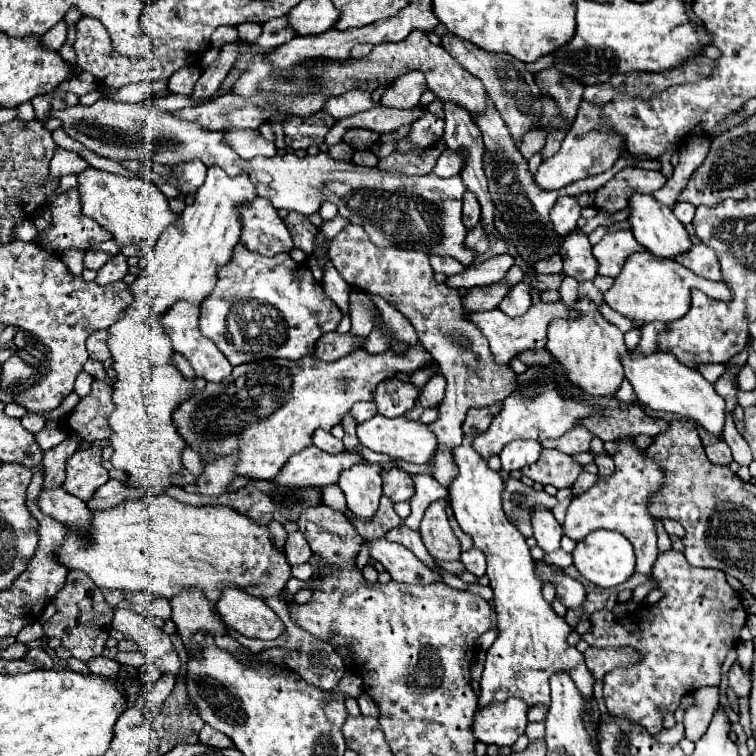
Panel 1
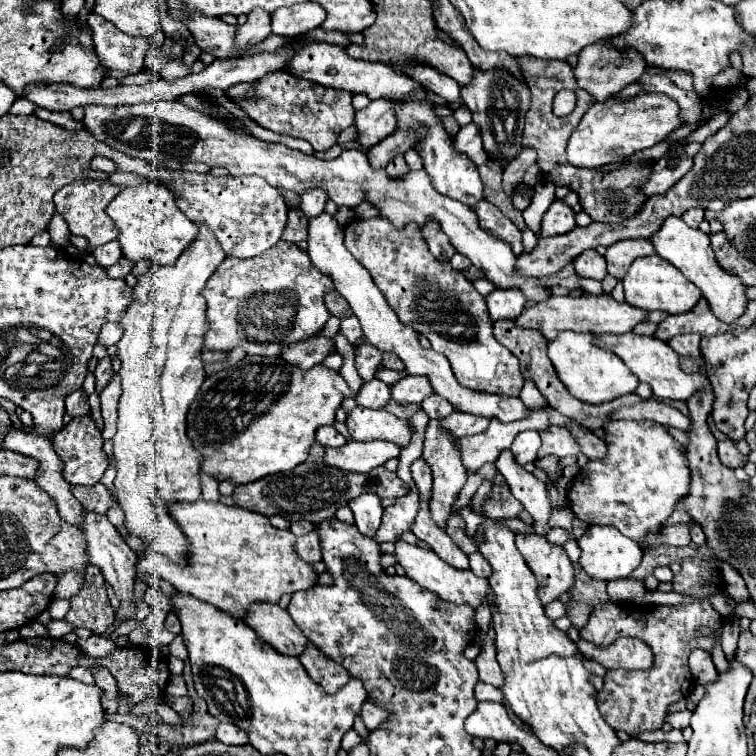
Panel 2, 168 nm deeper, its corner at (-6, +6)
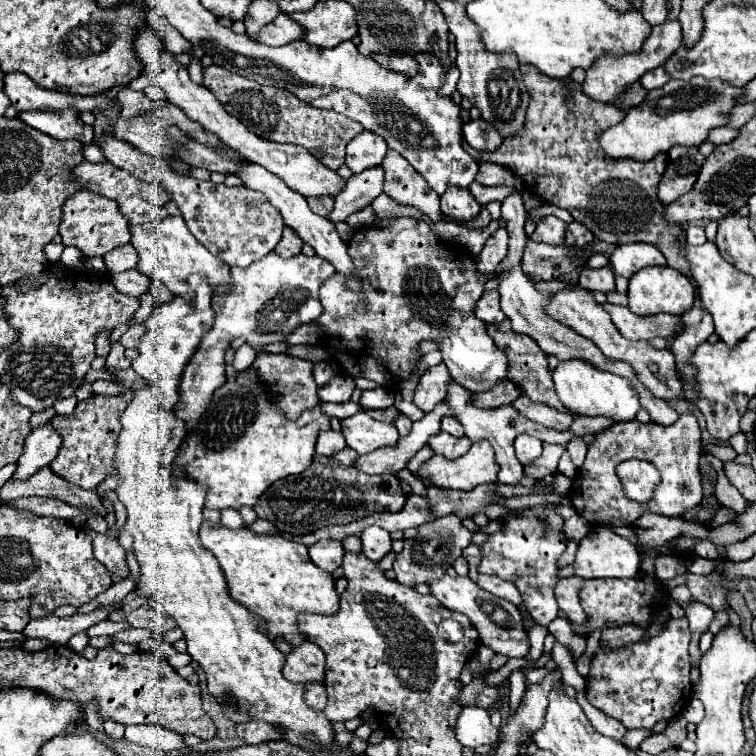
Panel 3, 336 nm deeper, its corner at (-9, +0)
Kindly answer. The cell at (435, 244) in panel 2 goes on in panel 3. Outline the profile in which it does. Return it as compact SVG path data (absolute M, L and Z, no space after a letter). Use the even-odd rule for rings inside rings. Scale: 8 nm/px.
M387 150L383 158L385 170L385 188L383 192L391 196L399 204L409 204L421 210L433 224L443 222L443 214L439 208L439 196L427 186L425 178L419 172L411 170L411 164L397 154L395 150Z

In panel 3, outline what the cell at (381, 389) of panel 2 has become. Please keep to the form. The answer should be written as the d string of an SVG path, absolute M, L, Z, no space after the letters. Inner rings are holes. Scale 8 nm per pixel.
M375 388L375 390L363 390L359 400L363 410L375 410L375 408L387 408L393 404L393 392L387 388Z

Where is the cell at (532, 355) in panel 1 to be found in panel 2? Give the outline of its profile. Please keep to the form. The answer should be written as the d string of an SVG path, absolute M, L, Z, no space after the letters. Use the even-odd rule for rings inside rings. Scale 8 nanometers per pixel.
M496 320L494 322L494 336L496 340L506 346L518 360L520 360L520 370L522 370L522 376L524 380L532 380L536 384L536 388L542 392L542 396L548 400L548 404L558 410L560 414L568 416L570 420L576 420L578 424L582 424L584 428L588 430L596 430L600 428L602 424L608 422L608 414L612 414L614 410L618 410L620 406L632 406L632 404L640 404L642 398L638 398L636 394L628 394L628 396L622 396L618 400L612 400L612 402L606 402L606 404L600 404L600 406L590 406L590 404L584 404L580 400L576 400L570 392L566 392L564 384L560 382L560 378L556 376L556 370L546 354L546 348L548 348L548 342L546 338L536 332L536 330L526 330L526 328L520 328L518 324L514 324L512 320Z

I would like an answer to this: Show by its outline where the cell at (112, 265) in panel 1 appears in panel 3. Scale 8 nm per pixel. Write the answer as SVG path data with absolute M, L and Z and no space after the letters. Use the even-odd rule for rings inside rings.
M127 270L127 272L119 272L115 276L111 276L111 282L115 284L115 288L123 294L135 296L139 298L141 294L151 290L151 278L137 272L137 270Z

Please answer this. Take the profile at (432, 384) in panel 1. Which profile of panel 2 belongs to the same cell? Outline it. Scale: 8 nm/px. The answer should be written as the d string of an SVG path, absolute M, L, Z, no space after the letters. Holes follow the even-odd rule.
M436 394L428 396L428 400L422 402L422 410L426 410L426 414L430 418L448 418L454 412L454 408L448 404L448 400L444 400Z

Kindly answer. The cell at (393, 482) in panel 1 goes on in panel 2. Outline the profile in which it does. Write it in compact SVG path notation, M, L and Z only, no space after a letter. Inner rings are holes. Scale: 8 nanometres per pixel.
M314 442L310 446L306 462L298 464L294 470L264 476L252 484L246 484L244 488L234 488L232 498L240 508L260 512L264 516L282 516L288 522L322 522L334 518L334 512L340 506L346 506L350 500L366 492L374 492L380 498L400 498L408 492L408 486L396 476L396 472L390 472L384 466L378 466L368 474L344 472L340 468L328 466L324 462L324 446L320 442Z

